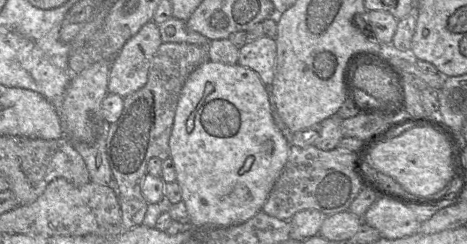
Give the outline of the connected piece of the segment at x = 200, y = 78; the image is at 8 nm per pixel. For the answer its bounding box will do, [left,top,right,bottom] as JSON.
[169,60,290,228]

